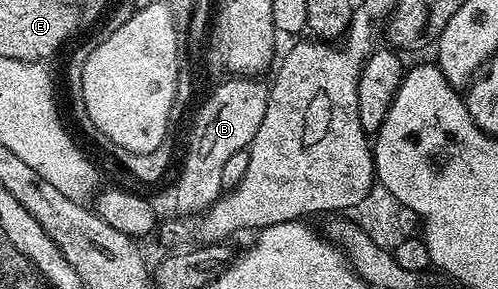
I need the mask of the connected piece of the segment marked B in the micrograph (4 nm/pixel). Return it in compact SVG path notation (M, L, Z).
M252 77L249 82L231 82L231 85L223 86L219 93L215 92L209 102L199 105L199 114L195 117L195 126L191 129L191 142L187 145L187 158L183 161L183 170L179 173L179 182L175 185L175 205L183 215L202 213L218 199L224 192L223 176L225 175L225 163L237 151L247 149L250 146L253 135L257 135L257 127L261 127L261 119L265 119L265 107L267 106L268 82L259 77Z

